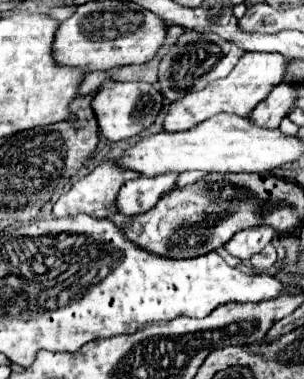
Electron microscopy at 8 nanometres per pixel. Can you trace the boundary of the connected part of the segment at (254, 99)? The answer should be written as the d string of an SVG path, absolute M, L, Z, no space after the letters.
M247 52L245 56L239 58L237 66L227 78L211 82L205 90L199 92L189 92L185 98L173 102L169 106L169 112L163 120L163 128L167 132L179 132L179 130L189 130L195 124L221 114L229 112L235 116L249 116L251 110L269 96L269 92L283 80L285 74L285 58L281 54L269 54L269 52Z

